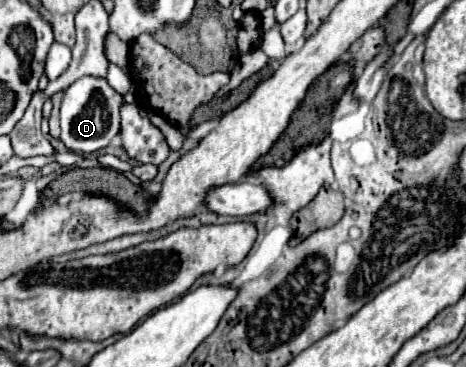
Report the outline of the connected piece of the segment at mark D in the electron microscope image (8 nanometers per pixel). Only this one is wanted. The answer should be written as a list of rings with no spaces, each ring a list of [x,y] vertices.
[[[82,76],[78,82],[70,84],[62,92],[62,106],[60,106],[60,142],[66,150],[76,154],[94,154],[106,148],[120,132],[120,106],[124,96],[118,94],[106,78]]]

